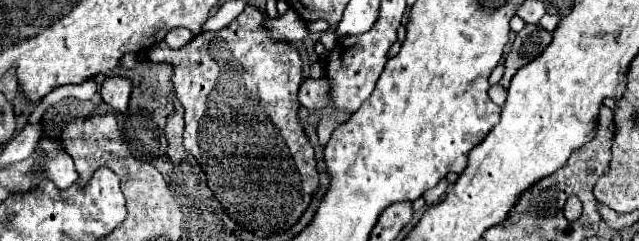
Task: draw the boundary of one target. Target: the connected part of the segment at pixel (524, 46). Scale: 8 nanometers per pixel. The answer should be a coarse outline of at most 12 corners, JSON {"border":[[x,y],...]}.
{"border":[[526,24],[506,56],[500,80],[512,76],[550,44],[552,34],[538,24]]}

